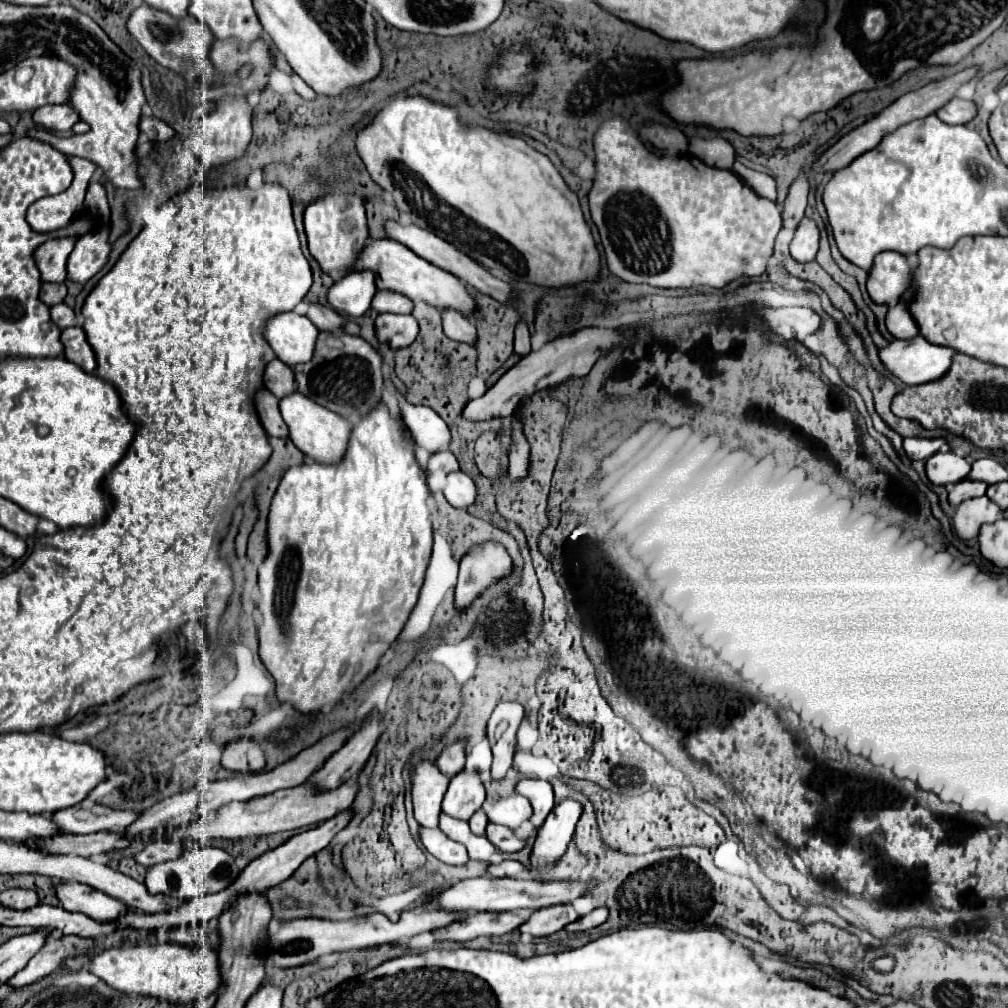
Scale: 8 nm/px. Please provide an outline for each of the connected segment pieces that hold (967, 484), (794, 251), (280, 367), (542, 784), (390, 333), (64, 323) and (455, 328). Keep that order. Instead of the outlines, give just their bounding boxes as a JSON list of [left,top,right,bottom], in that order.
[[950,480,988,506],[790,218,820,262],[264,358,294,398],[516,780,554,828],[376,314,418,348],[50,304,74,330],[442,308,474,344]]

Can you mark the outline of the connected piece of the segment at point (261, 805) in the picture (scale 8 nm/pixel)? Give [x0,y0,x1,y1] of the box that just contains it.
[164,778,358,842]

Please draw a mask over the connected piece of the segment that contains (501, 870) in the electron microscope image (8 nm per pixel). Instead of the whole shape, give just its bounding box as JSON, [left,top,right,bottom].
[488,860,530,878]

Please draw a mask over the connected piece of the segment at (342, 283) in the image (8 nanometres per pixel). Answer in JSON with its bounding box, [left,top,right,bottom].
[328,272,374,316]

